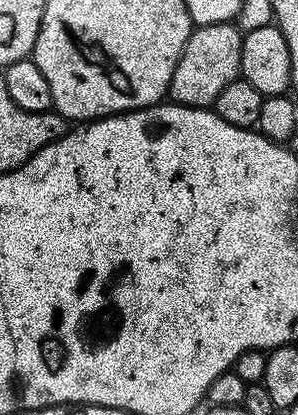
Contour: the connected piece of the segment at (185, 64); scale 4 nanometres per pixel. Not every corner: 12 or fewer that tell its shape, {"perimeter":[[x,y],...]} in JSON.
{"perimeter":[[235,23],[192,28],[169,97],[214,106],[240,80]]}

